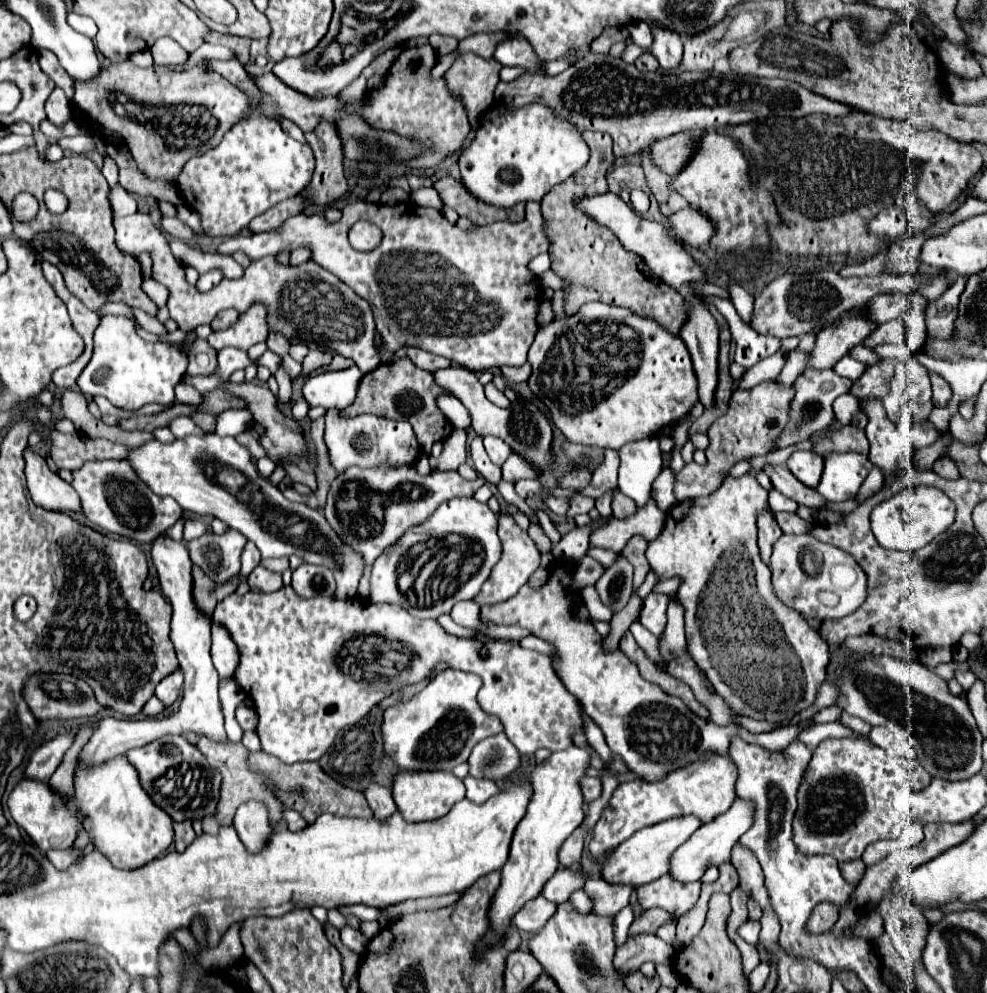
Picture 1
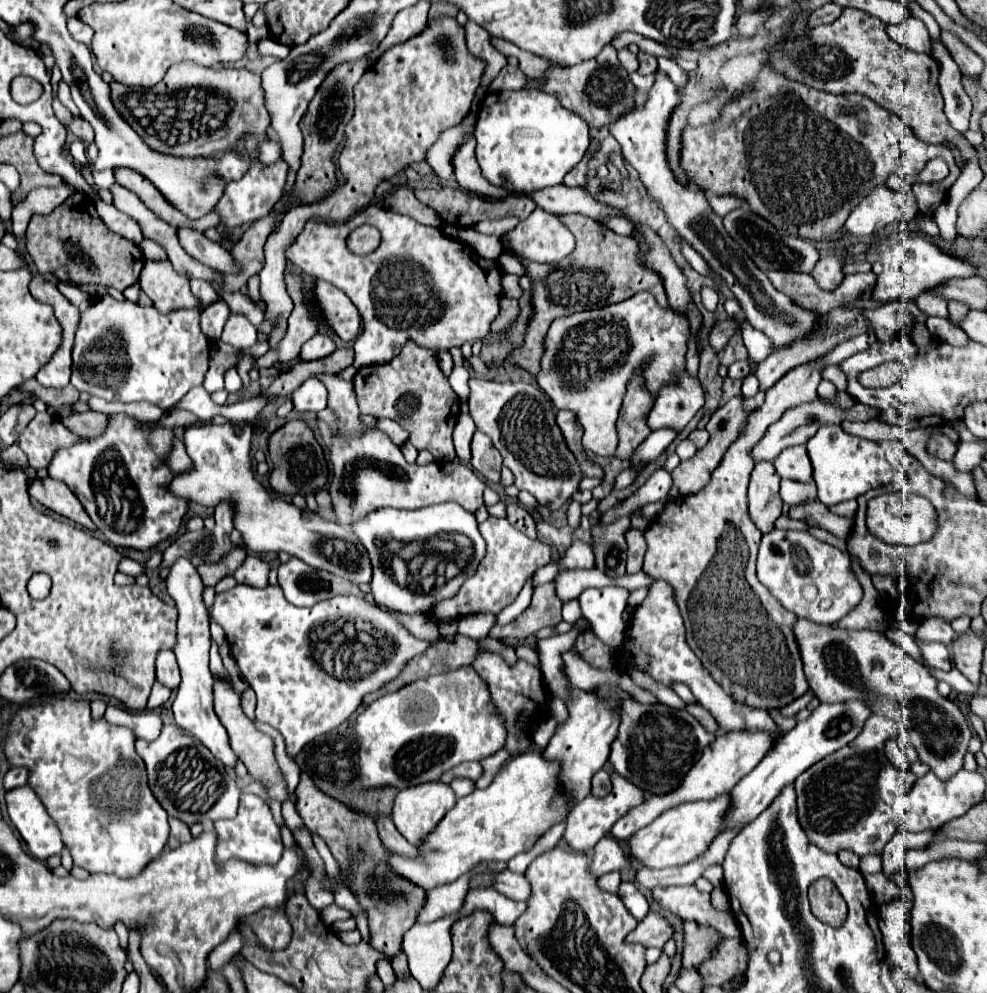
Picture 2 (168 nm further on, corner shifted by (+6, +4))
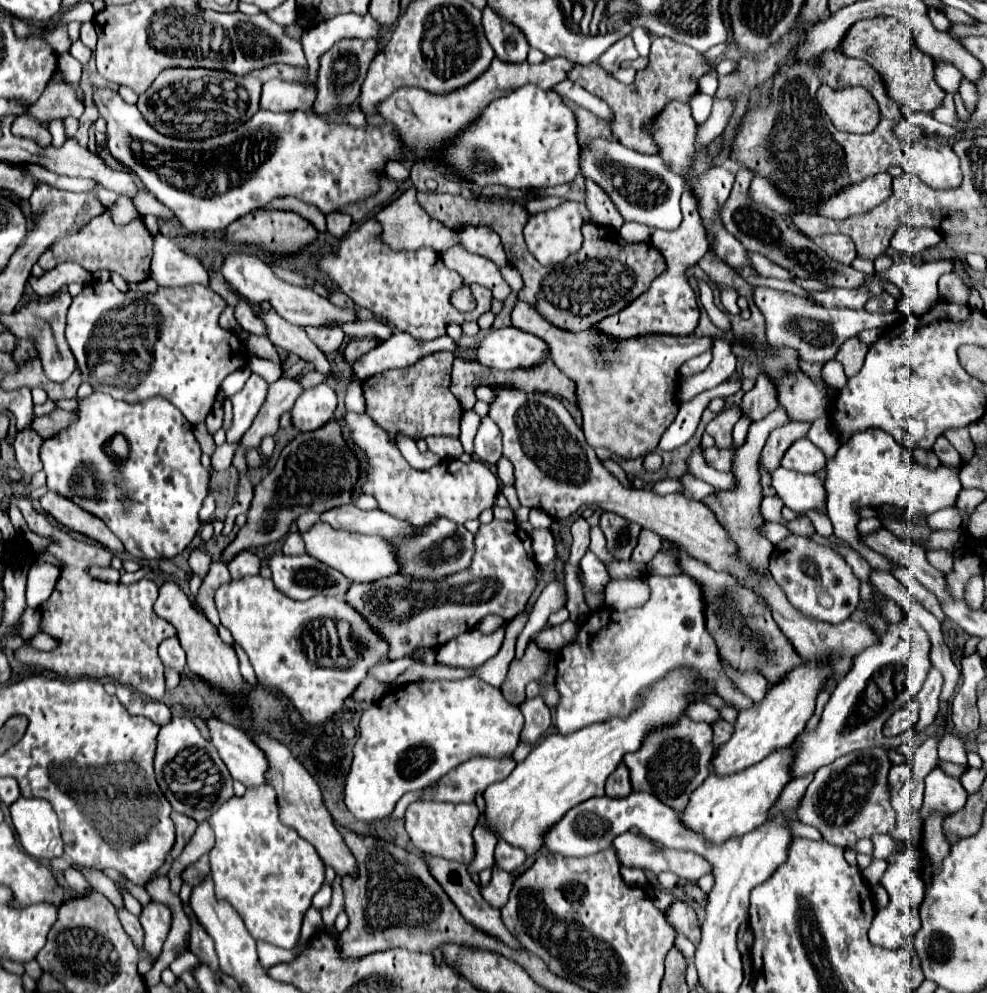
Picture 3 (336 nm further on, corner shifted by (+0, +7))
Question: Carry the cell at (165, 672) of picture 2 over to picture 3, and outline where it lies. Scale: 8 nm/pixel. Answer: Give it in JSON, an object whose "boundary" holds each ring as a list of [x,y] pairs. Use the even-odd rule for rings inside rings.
{"boundary":[[[168,638],[160,644],[158,648],[158,654],[164,662],[164,666],[170,666],[170,668],[176,668],[178,672],[184,670],[186,666],[186,656],[184,656],[184,650],[180,648],[180,642],[176,638]]]}

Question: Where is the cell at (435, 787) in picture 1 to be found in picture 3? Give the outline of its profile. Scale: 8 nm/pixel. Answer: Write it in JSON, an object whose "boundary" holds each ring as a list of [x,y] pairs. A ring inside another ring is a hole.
{"boundary":[[[412,802],[406,810],[406,832],[412,844],[430,856],[470,864],[474,860],[472,830],[478,820],[476,804],[448,804],[448,802]]]}

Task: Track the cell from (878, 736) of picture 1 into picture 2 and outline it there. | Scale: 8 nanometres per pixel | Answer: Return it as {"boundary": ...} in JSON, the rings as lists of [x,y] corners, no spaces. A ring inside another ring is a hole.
{"boundary":[[[888,739],[886,743],[886,757],[900,769],[900,771],[908,771],[910,765],[906,761],[906,757],[900,751],[900,739]]]}

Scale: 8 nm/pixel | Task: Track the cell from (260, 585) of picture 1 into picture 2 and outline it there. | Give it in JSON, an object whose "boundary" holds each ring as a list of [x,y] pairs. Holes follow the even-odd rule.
{"boundary":[[[248,555],[246,561],[242,563],[242,567],[238,567],[238,571],[234,573],[234,577],[238,583],[250,585],[250,587],[266,587],[268,585],[268,571],[270,571],[270,567],[266,561]]]}

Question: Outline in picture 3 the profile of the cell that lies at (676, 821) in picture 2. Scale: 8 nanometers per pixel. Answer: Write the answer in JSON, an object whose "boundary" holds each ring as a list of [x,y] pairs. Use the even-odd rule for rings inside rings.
{"boundary":[[[796,742],[786,748],[778,748],[762,762],[758,762],[746,770],[740,770],[732,776],[710,774],[692,792],[690,804],[682,814],[684,824],[688,828],[692,828],[694,832],[704,834],[714,844],[722,844],[730,836],[742,836],[742,834],[754,830],[756,826],[764,824],[764,820],[768,820],[768,812],[774,806],[774,802],[778,800],[780,792],[792,780],[790,768],[794,764],[796,748],[798,748]]]}

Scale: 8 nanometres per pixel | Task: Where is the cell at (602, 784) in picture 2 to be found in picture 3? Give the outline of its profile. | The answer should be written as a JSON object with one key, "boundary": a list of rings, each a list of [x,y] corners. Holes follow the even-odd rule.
{"boundary":[[[620,764],[612,776],[608,776],[606,780],[606,796],[610,798],[624,798],[632,792],[632,786],[630,786],[630,772],[624,764]]]}

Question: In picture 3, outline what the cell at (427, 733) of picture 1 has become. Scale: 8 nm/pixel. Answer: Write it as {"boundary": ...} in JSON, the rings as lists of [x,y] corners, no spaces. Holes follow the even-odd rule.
{"boundary":[[[464,678],[458,682],[416,682],[396,688],[374,702],[360,718],[360,734],[354,746],[354,760],[346,778],[346,808],[356,820],[382,820],[394,810],[396,802],[406,792],[430,786],[464,760],[472,756],[500,758],[512,754],[520,742],[522,728],[524,716],[520,708],[506,702],[498,688],[478,678]]]}

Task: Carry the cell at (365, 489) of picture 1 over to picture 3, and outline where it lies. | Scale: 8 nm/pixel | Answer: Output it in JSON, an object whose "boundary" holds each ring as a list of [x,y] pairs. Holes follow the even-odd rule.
{"boundary":[[[347,412],[344,420],[351,432],[351,439],[366,454],[366,468],[358,482],[364,494],[378,500],[378,506],[404,522],[426,526],[436,518],[448,518],[454,524],[464,524],[466,520],[476,520],[486,508],[492,508],[496,494],[500,492],[498,478],[488,464],[472,460],[464,464],[462,460],[442,460],[430,470],[414,470],[400,454],[400,450],[388,440],[388,434],[367,414]]]}

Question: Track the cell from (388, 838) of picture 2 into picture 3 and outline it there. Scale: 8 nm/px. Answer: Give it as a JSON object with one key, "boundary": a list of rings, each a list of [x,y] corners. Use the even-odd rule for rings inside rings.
{"boundary":[[[424,856],[424,860],[426,860],[426,864],[428,864],[432,876],[440,882],[440,886],[444,888],[444,892],[450,896],[450,900],[456,904],[456,908],[460,910],[460,914],[462,914],[470,924],[474,924],[476,928],[484,930],[486,934],[496,936],[498,940],[502,940],[502,942],[508,944],[510,948],[522,948],[520,942],[504,928],[504,924],[502,924],[502,920],[500,920],[500,910],[498,910],[498,908],[490,908],[490,906],[484,902],[484,898],[480,896],[480,888],[478,888],[478,886],[474,884],[474,880],[468,876],[464,864],[452,862],[452,860],[444,860],[444,858],[436,858],[436,856]]]}

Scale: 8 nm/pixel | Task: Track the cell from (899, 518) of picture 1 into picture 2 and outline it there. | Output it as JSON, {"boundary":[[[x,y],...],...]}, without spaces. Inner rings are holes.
{"boundary":[[[884,493],[868,503],[866,527],[868,531],[890,545],[918,545],[936,535],[936,509],[930,499],[914,493]]]}

